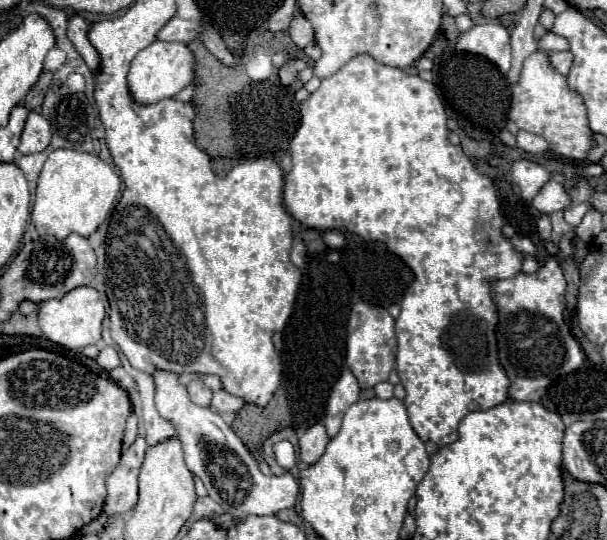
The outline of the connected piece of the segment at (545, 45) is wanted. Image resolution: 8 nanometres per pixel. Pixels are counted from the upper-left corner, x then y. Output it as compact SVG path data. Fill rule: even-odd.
M547 33L541 41L539 41L539 49L543 51L567 51L569 49L569 43L567 39L563 39L561 35L555 35L555 33Z

